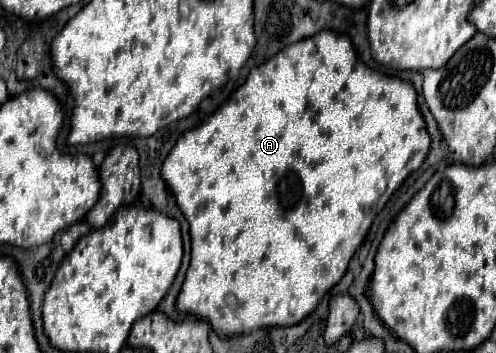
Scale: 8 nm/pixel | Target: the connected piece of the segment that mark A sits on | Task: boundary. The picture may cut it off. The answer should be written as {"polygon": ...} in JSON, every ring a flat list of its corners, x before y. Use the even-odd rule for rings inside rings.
{"polygon":[[321,30,313,38,305,38,301,42,285,46,285,50,275,54,269,62,253,68,247,76,247,82,227,100,225,106,211,114,207,122,187,130,163,162,161,176,169,184,171,192,175,194,177,206,191,226,191,266,177,296,177,310,205,318,221,334,241,334,261,326,299,324,315,310,319,300,343,278,343,274,347,272,347,264,367,236,375,214,383,210,385,202,401,186,401,182,423,164,429,148,431,138,425,128,423,114,419,112,413,84,369,70,357,58,355,48,345,34]]}

